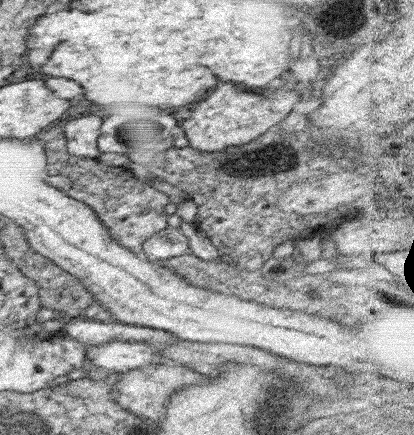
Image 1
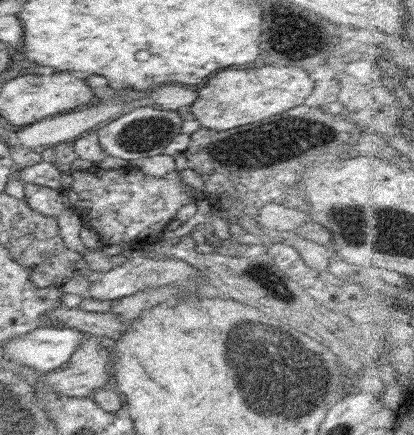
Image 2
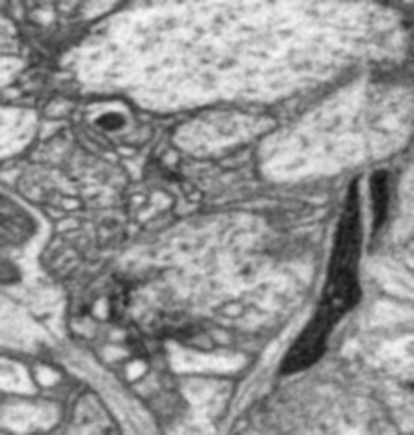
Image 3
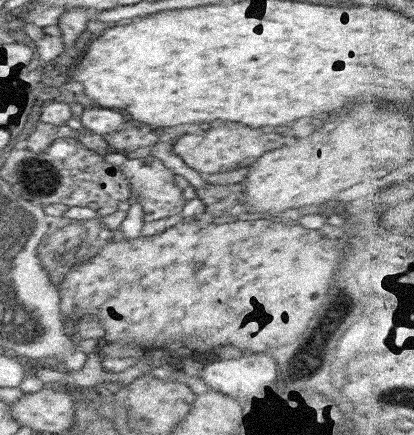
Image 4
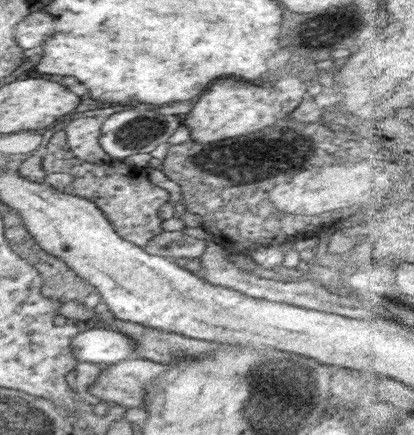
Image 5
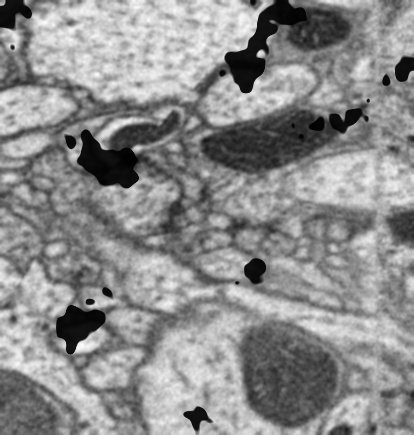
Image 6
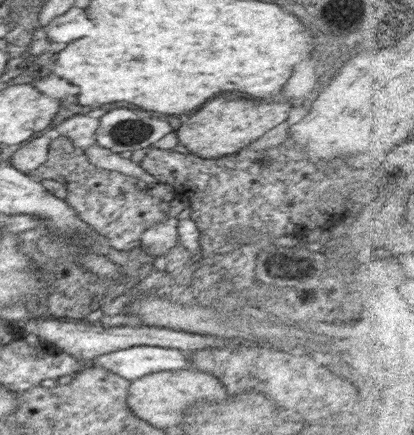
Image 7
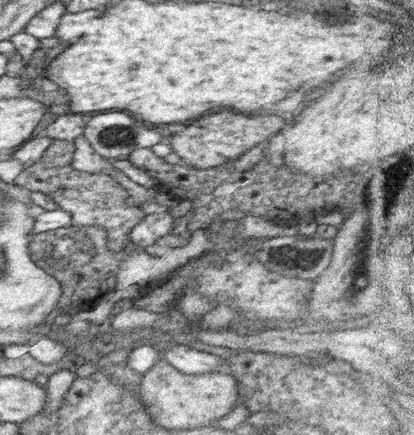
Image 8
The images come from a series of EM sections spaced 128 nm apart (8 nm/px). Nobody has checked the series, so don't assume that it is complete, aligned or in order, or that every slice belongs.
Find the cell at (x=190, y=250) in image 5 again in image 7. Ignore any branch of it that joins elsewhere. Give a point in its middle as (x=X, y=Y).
(x=164, y=236)

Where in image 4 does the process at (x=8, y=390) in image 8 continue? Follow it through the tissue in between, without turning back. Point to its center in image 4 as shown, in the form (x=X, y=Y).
(x=47, y=411)

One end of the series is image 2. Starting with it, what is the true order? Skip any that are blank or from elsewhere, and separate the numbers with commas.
2, 6, 5, 1, 7, 8, 3, 4

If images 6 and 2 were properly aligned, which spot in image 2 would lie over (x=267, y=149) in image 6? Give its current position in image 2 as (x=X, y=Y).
(x=259, y=157)

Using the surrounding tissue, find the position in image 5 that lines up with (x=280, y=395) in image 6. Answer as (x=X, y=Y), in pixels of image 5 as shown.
(x=272, y=403)

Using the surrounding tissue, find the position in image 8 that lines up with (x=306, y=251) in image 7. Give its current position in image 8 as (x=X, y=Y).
(x=312, y=246)

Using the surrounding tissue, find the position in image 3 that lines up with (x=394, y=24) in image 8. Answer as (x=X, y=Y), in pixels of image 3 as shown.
(x=396, y=10)

